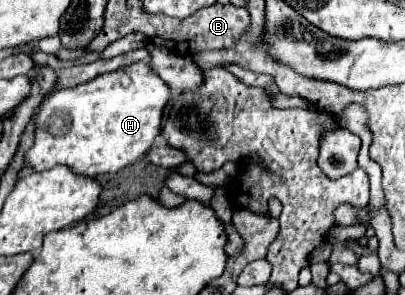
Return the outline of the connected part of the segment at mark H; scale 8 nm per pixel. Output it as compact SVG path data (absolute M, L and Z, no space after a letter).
M135 62L121 70L101 74L73 88L59 88L51 92L49 98L43 100L39 106L35 118L33 146L23 154L25 164L29 164L35 172L43 172L53 168L55 164L61 164L69 166L73 174L91 178L99 174L117 172L141 160L153 146L153 140L161 130L161 114L167 100L169 100L169 86L145 62Z

